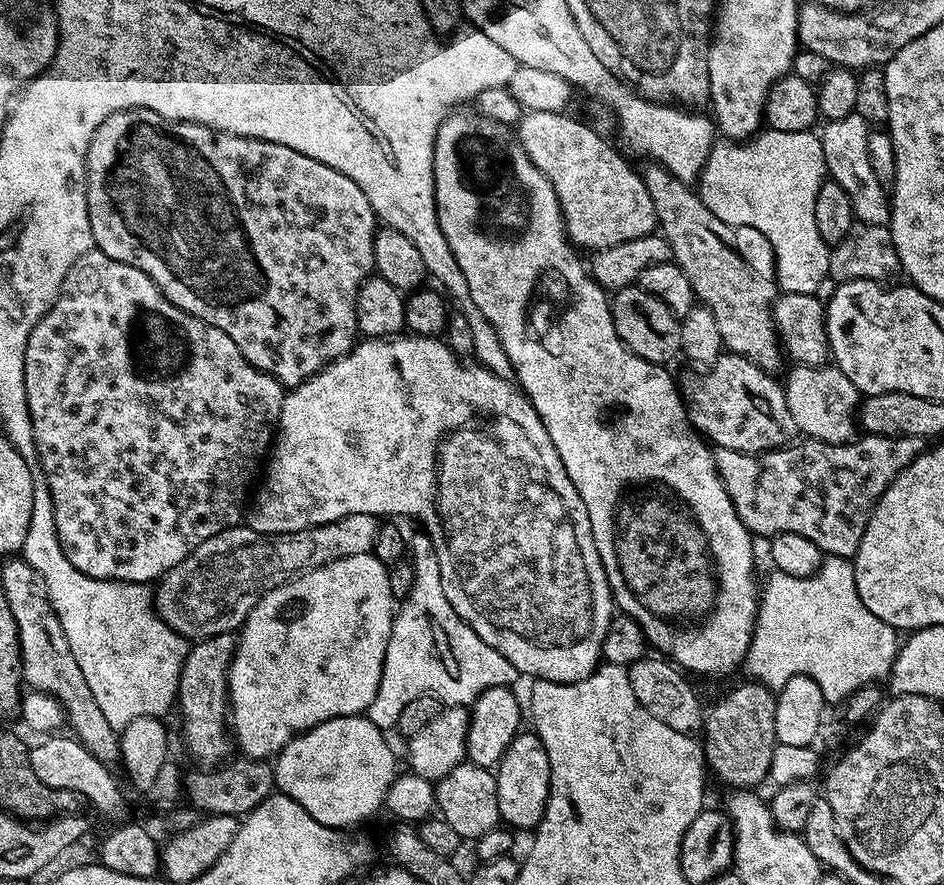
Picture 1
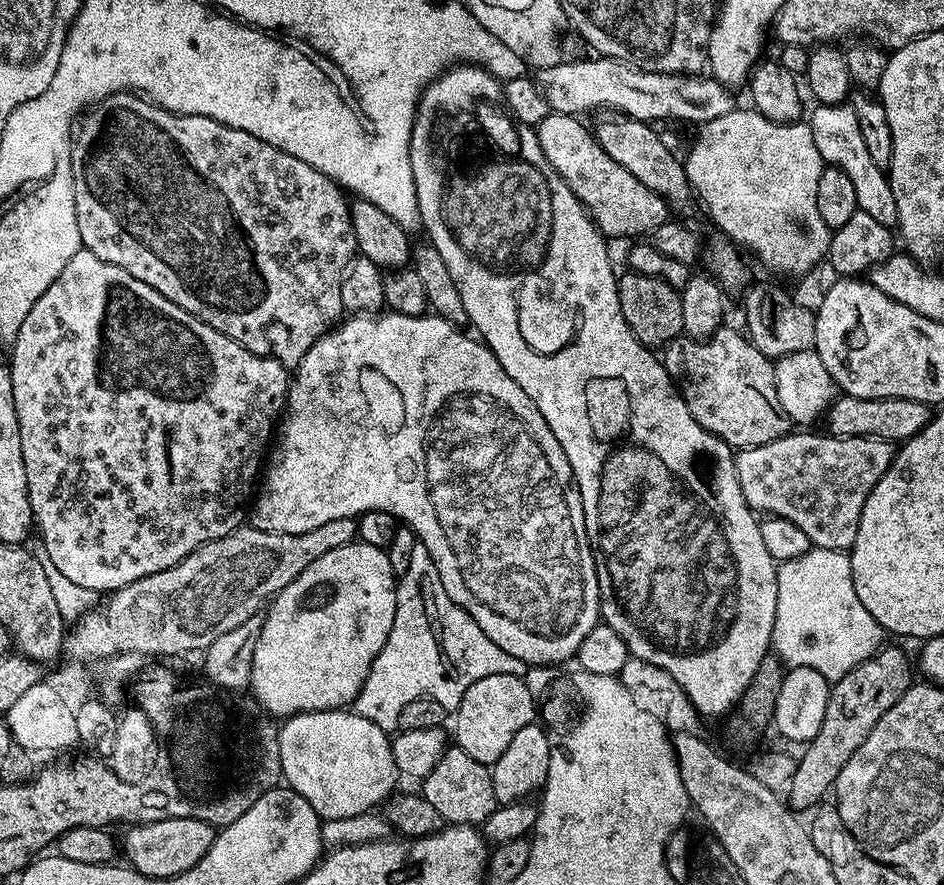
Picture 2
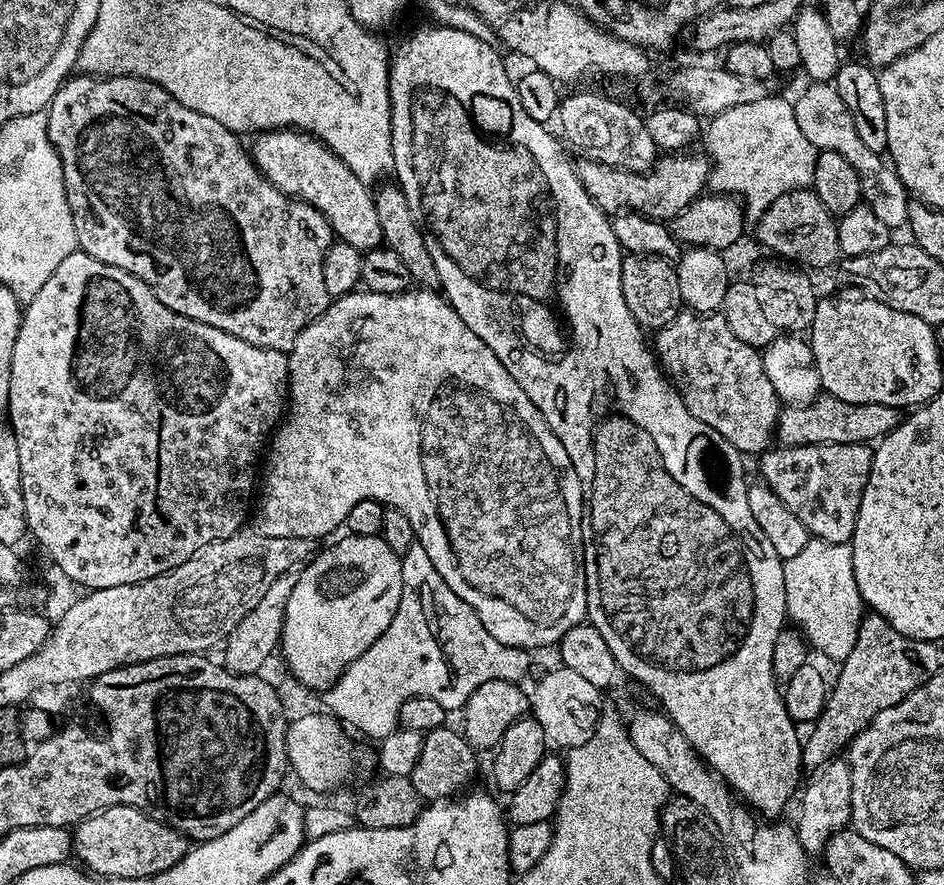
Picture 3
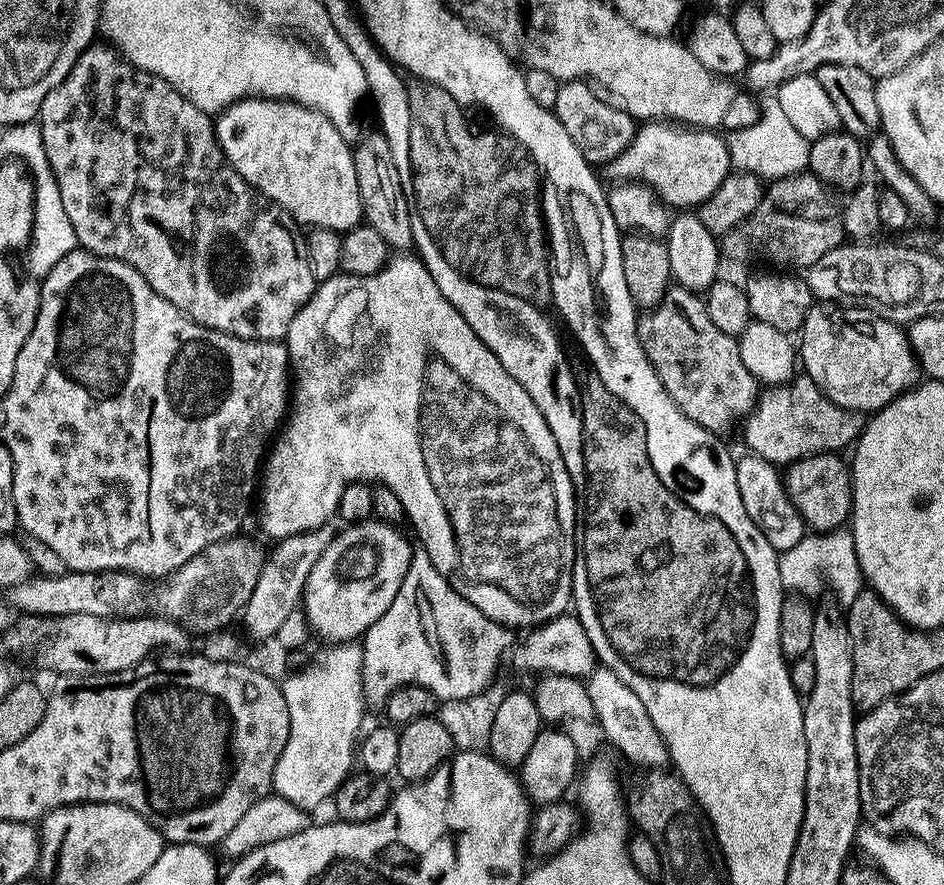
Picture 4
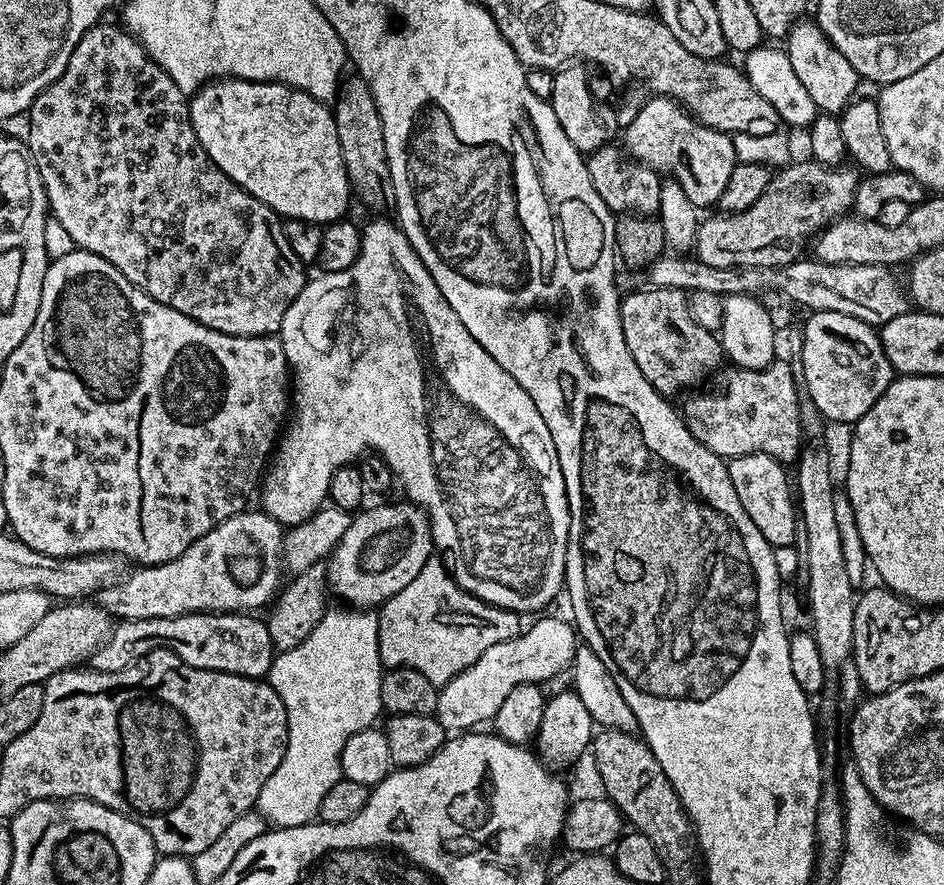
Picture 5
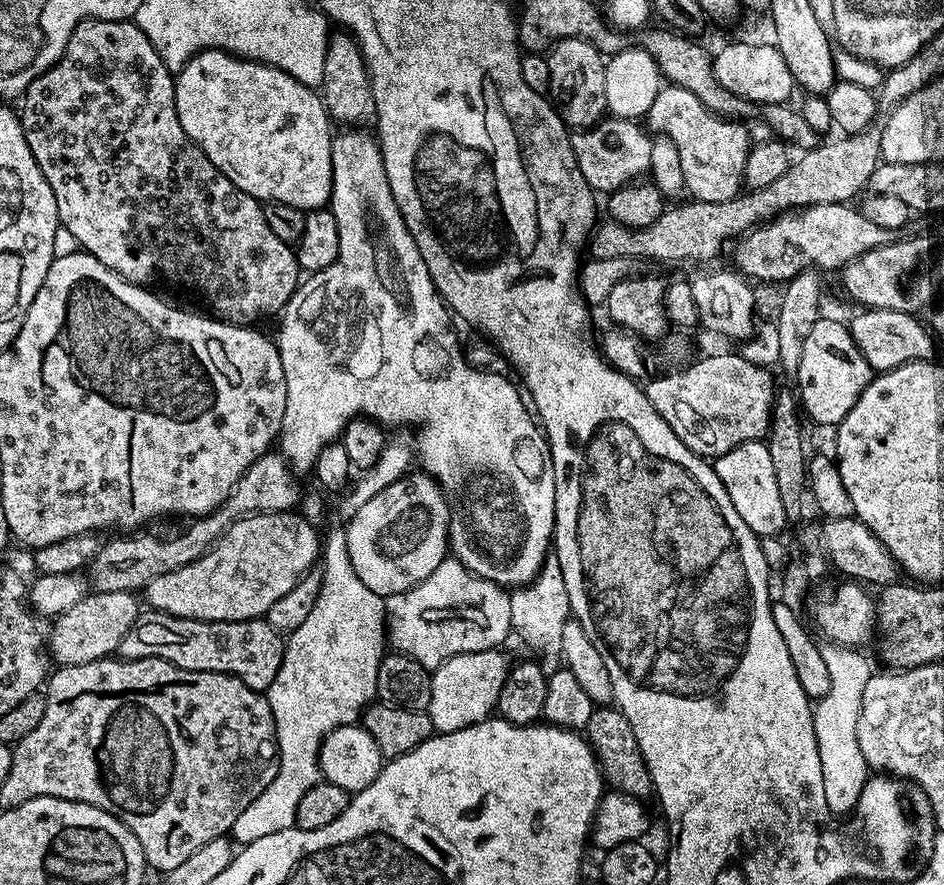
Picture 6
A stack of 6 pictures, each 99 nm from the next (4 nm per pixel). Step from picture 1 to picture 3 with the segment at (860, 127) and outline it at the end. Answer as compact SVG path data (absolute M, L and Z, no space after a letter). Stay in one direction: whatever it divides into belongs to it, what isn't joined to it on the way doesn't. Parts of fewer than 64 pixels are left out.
M812 82L807 86L809 88L800 97L795 97L794 100L796 118L798 126L802 129L802 134L806 134L807 140L819 151L842 154L842 158L846 158L846 162L850 162L850 166L854 166L854 170L858 170L860 199L862 203L870 206L870 210L874 210L874 215L882 222L886 222L886 226L890 230L896 230L896 228L903 229L908 222L910 193L905 188L904 183L900 181L900 175L896 172L896 169L892 167L891 163L881 153L870 150L863 144L862 138L858 138L858 130L854 130L854 120L850 114L850 110L846 106L846 102L842 102L835 83Z

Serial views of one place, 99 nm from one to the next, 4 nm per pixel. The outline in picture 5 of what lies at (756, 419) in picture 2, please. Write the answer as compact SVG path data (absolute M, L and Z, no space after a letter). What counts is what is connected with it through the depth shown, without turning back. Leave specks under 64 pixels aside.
M649 288L644 292L632 292L623 297L620 302L620 321L622 322L622 338L626 347L630 350L630 358L634 358L638 370L646 377L646 382L654 386L660 395L665 398L673 398L683 388L695 389L703 376L708 376L720 363L725 363L724 348L720 344L717 333L710 330L702 330L698 322L690 314L688 298L681 288Z

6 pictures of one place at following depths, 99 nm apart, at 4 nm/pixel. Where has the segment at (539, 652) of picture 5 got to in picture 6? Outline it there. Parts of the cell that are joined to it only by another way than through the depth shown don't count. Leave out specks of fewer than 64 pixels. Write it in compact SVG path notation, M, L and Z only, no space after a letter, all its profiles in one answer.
M487 648L481 652L458 654L431 669L430 706L427 713L437 733L474 726L496 712L496 703L510 667L510 660L502 653L500 648Z

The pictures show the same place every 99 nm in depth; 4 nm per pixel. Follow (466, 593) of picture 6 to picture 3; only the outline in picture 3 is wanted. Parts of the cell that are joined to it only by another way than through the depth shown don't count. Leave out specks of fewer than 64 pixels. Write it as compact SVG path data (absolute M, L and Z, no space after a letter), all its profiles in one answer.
M414 543L410 550L406 550L406 554L400 557L400 565L402 598L390 626L374 642L374 646L367 648L351 666L345 668L336 683L323 693L324 700L328 703L327 711L332 716L349 729L357 728L358 731L365 732L373 742L382 741L396 731L398 710L406 698L425 696L434 698L434 702L438 702L438 706L445 710L460 710L474 690L484 682L490 679L523 681L523 676L532 664L528 657L531 656L529 649L506 646L482 626L482 618L478 618L475 610L462 602L462 598L458 598L458 594L454 594L446 582L442 582L442 574L434 570L426 550L422 550L420 544Z

